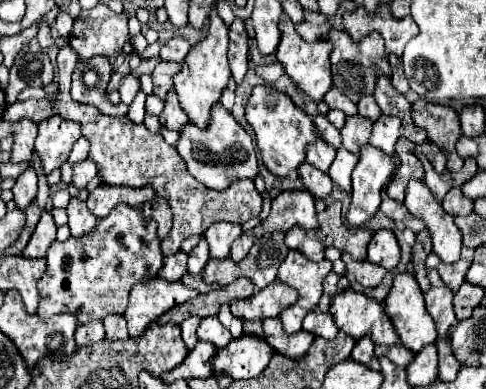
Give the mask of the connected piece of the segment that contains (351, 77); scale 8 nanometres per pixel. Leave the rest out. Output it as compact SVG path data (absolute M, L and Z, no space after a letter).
M330 30L328 38L332 42L332 52L330 52L332 82L352 102L358 102L360 96L366 96L366 94L374 92L374 80L376 80L378 72L390 76L390 66L388 66L388 58L386 58L384 40L382 40L382 36L378 36L378 32L370 32L368 36L364 36L356 44L344 30Z

